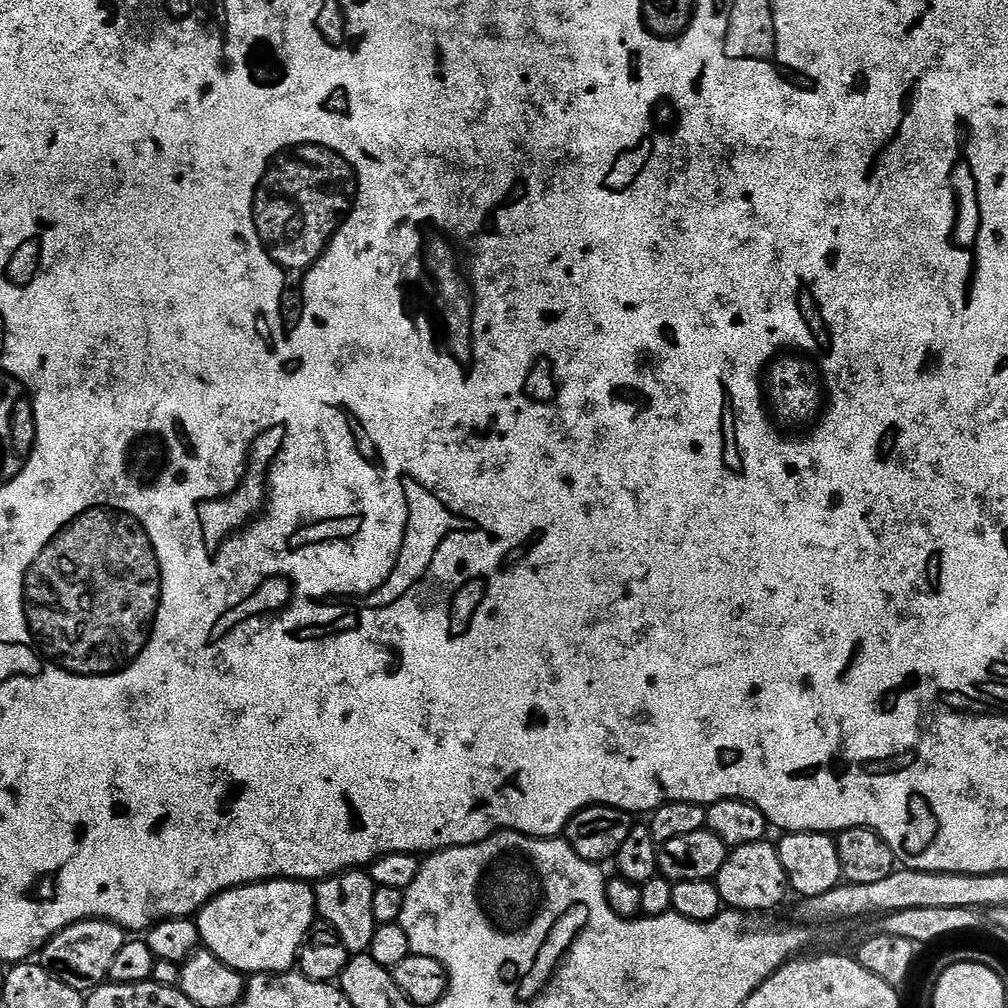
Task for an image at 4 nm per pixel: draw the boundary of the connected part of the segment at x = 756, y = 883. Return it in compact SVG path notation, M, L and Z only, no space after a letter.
M762 839L729 851L726 862L722 866L722 870L718 870L714 881L718 894L724 899L725 905L729 909L739 910L745 914L768 914L771 913L768 912L771 908L776 908L783 902L784 895L789 895L790 889L786 878L786 870L782 870L782 858L778 858L776 844L768 843L767 839Z

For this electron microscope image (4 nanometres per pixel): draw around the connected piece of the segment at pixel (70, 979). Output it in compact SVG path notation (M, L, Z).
M79 920L54 934L40 949L38 960L47 972L66 982L66 986L87 994L108 980L110 966L121 952L125 939L126 929L113 920Z

